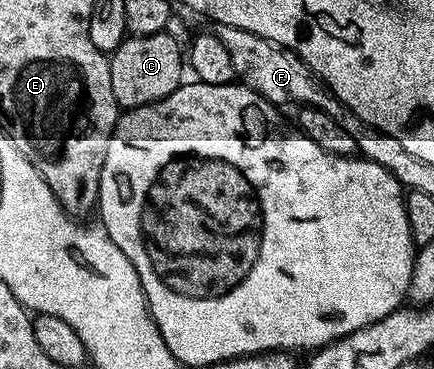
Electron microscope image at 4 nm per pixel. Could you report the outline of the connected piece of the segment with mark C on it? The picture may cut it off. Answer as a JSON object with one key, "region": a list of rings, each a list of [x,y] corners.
{"region":[[[164,31],[151,36],[130,36],[110,56],[112,94],[116,94],[119,109],[154,104],[172,94],[183,83],[184,52],[178,49],[177,42],[170,35],[169,31]]]}

